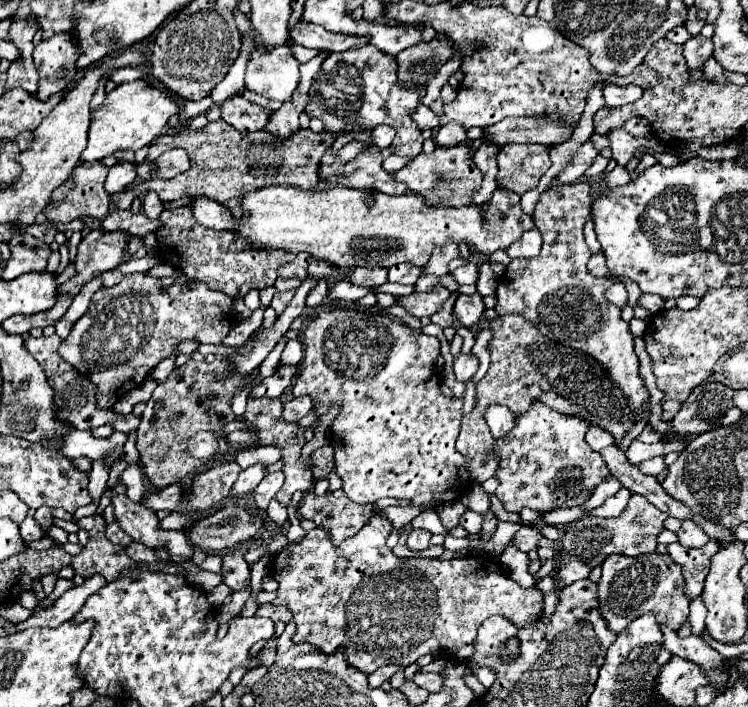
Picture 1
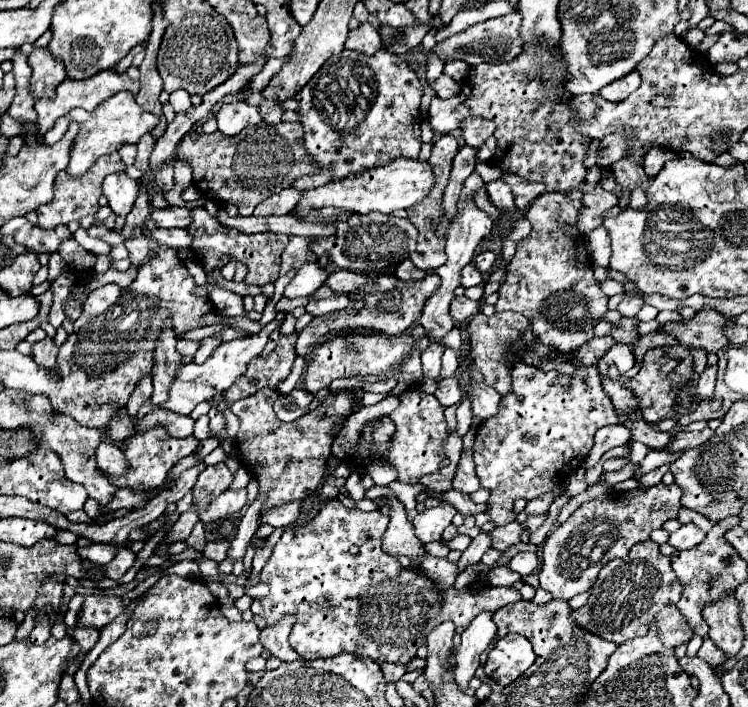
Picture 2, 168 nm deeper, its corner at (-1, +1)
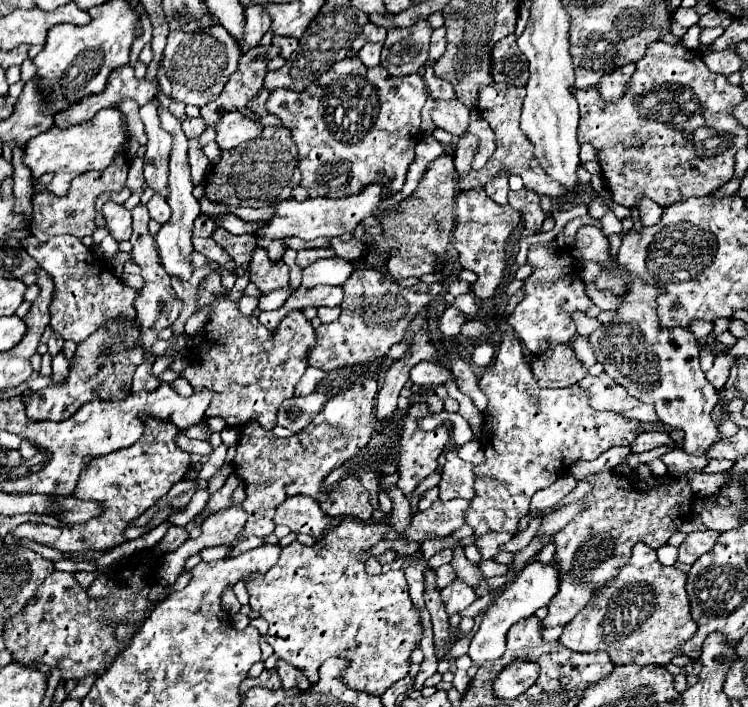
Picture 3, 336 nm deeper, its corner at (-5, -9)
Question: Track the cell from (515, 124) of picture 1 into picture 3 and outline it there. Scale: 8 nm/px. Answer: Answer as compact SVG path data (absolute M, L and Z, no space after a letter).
M436 101L436 107L430 111L430 117L436 127L460 137L468 129L470 109L458 101Z

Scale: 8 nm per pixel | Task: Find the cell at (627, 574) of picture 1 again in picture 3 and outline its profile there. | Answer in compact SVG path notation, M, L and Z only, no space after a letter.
M636 543L632 547L630 563L620 567L618 575L610 579L604 587L600 587L588 605L580 609L580 613L564 625L560 635L560 643L576 653L592 653L592 651L606 651L614 665L666 665L674 655L678 655L678 645L682 641L692 639L696 633L696 623L690 617L690 603L686 597L686 573L676 567L664 567L656 559L656 551L644 543Z

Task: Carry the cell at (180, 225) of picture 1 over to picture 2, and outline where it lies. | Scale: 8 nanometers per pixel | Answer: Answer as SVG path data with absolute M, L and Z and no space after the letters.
M204 207L192 209L192 223L186 227L186 231L192 235L190 249L194 251L194 257L198 263L202 263L206 275L210 275L214 269L222 269L222 257L228 255L230 259L244 263L248 273L244 277L246 285L266 285L270 281L278 279L280 271L280 253L288 245L288 235L284 233L256 233L256 235L242 235L236 233L236 229L222 227Z

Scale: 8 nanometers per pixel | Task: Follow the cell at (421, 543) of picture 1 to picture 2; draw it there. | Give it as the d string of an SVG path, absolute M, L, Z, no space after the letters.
M442 503L434 509L424 509L412 521L416 537L422 541L422 545L432 543L432 541L440 541L442 531L452 523L454 515L456 515L456 509L448 503Z

